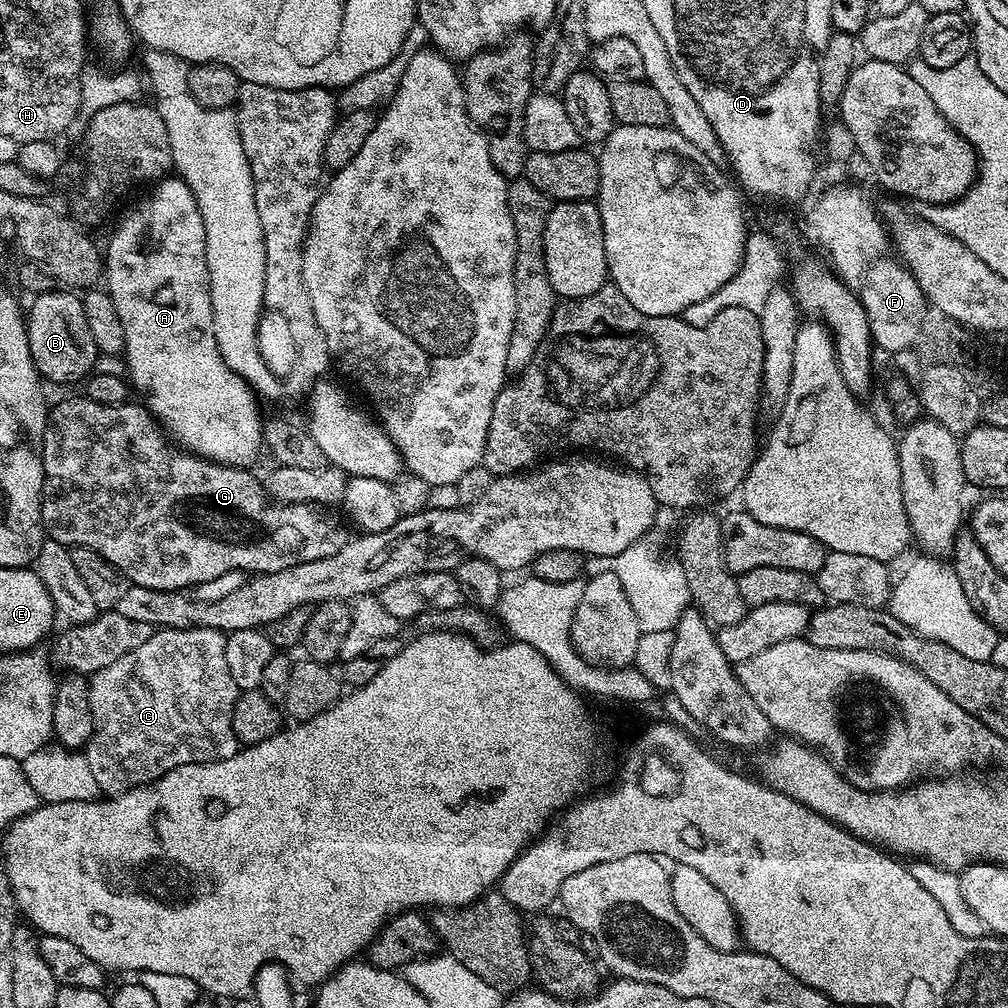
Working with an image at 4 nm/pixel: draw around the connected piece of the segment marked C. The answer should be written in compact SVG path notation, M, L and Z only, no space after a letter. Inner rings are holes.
M163 628L153 631L150 638L146 638L146 642L142 642L142 646L138 646L138 650L134 650L130 654L122 654L122 658L118 658L118 662L113 662L110 666L106 666L106 670L98 670L91 673L88 685L90 686L90 710L92 711L92 717L94 718L94 730L92 736L89 738L86 745L86 755L90 762L90 771L94 773L94 782L98 782L101 793L108 796L116 796L120 792L125 792L131 788L137 788L140 784L149 784L152 780L157 780L165 776L170 770L174 770L178 766L186 766L187 764L201 764L202 762L214 762L215 760L221 760L222 758L230 758L238 750L238 741L234 734L234 728L232 726L232 710L234 708L234 702L240 697L241 688L234 682L234 678L230 678L230 669L226 666L226 636L225 633L212 628Z

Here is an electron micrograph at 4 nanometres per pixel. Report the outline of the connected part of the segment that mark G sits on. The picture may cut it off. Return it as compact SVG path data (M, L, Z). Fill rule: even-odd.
M76 394L49 407L48 421L42 437L44 445L39 445L38 448L40 461L44 467L44 485L40 495L40 522L44 525L47 539L77 548L94 550L99 556L106 558L106 562L113 564L123 574L125 581L148 587L150 590L170 592L191 589L193 585L209 582L212 578L232 569L240 569L245 574L257 574L283 570L314 559L327 558L337 554L338 550L349 541L350 532L344 529L345 521L339 515L336 517L331 507L318 504L278 504L269 500L263 483L259 479L255 480L248 473L247 467L234 468L231 464L215 464L213 460L189 454L185 449L170 442L162 425L156 421L155 416L144 407L143 403L132 403L102 406L98 402L90 402L83 394Z

